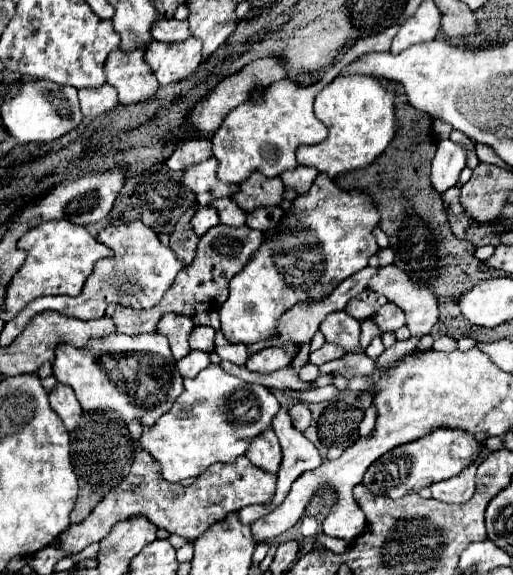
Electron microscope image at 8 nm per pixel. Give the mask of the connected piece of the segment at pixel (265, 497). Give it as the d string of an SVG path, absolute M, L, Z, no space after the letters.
M137 450L131 464L131 472L123 478L123 482L111 488L109 494L105 494L105 498L91 510L85 522L71 524L65 532L61 532L55 546L65 556L73 556L91 542L103 540L117 522L133 516L145 516L151 524L167 530L169 534L195 540L211 524L225 518L229 512L235 512L249 504L269 504L273 496L275 496L275 474L265 474L263 470L257 470L257 466L253 466L247 456L237 458L233 466L225 464L209 466L209 470L197 476L197 480L191 486L181 486L161 478L157 460L153 460L153 456L147 454L147 450Z

